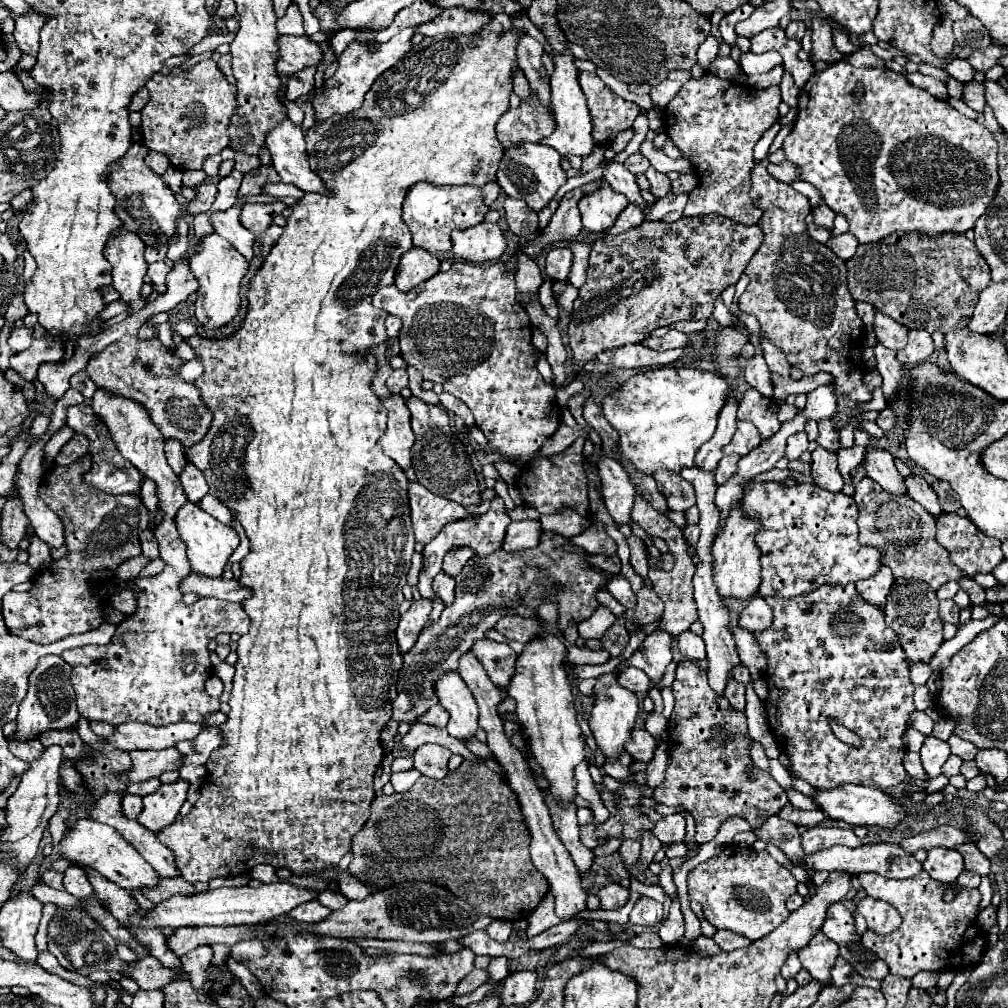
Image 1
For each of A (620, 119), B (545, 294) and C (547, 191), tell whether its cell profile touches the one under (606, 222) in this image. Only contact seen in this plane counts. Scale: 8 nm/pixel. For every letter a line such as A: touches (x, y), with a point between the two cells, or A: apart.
A: apart
B: apart
C: apart

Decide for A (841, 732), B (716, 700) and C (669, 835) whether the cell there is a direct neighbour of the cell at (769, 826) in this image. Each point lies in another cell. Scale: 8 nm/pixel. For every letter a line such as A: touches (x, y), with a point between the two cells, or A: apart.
A: apart
B: touches (765, 820)
C: apart

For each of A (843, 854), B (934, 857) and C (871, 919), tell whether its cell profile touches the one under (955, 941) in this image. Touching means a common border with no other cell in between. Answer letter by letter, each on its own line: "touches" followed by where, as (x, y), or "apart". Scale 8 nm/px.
A: touches (892, 877)
B: touches (935, 878)
C: touches (893, 907)

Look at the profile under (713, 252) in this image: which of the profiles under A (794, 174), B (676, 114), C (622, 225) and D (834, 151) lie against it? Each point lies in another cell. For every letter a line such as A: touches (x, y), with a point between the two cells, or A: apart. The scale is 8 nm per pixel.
A: apart
B: touches (724, 216)
C: touches (627, 230)
D: apart

